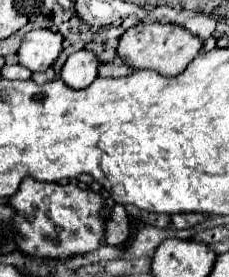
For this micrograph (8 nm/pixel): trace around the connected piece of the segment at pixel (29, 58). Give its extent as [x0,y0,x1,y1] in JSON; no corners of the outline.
[17,29,63,71]

